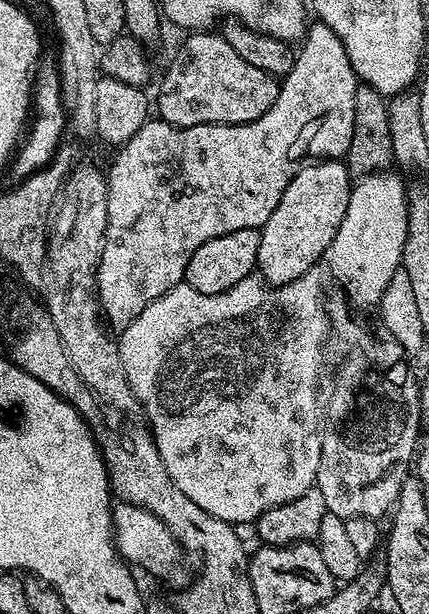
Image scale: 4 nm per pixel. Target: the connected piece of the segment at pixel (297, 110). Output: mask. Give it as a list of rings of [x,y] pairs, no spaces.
[[[316,20],[308,24],[306,34],[298,46],[295,55],[295,66],[282,78],[279,86],[279,97],[273,103],[265,115],[253,119],[249,123],[240,125],[194,125],[178,129],[162,119],[148,119],[123,145],[118,146],[115,162],[111,165],[107,178],[107,230],[103,236],[103,250],[99,256],[99,267],[95,270],[95,288],[99,298],[99,304],[105,312],[108,322],[116,321],[119,327],[128,325],[149,303],[153,303],[161,295],[165,295],[173,287],[184,284],[189,267],[189,259],[193,259],[193,251],[201,247],[201,243],[209,243],[209,239],[217,239],[221,235],[229,235],[229,231],[241,231],[242,229],[262,230],[264,223],[273,215],[277,203],[281,203],[281,195],[285,195],[285,187],[306,165],[314,165],[317,161],[328,159],[346,158],[349,151],[349,143],[353,143],[353,95],[357,95],[357,87],[360,80],[355,76],[353,67],[349,63],[349,55],[345,55],[345,43],[337,39],[333,27],[329,27],[324,21]]]

